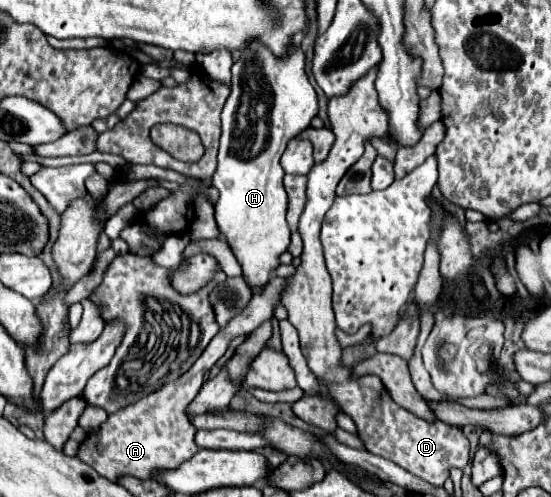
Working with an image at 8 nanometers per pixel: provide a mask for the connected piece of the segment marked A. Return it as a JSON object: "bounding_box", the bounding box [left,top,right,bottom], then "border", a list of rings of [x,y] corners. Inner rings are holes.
{"bounding_box":[78,277,288,481],"border":[[[272,277],[260,293],[252,295],[252,301],[248,301],[244,311],[240,311],[236,317],[232,317],[232,321],[228,321],[228,325],[220,327],[216,337],[208,343],[208,347],[204,349],[204,353],[200,355],[200,359],[192,365],[192,369],[188,373],[184,373],[176,381],[164,385],[150,397],[138,401],[136,405],[128,405],[122,411],[110,415],[106,419],[106,423],[102,425],[102,429],[98,433],[92,433],[80,445],[78,457],[84,463],[88,463],[90,467],[94,467],[100,475],[108,477],[110,481],[118,481],[120,477],[126,477],[126,475],[132,475],[138,479],[152,479],[154,471],[178,469],[184,461],[188,461],[198,451],[198,447],[194,443],[196,427],[188,421],[188,417],[184,413],[186,405],[200,391],[200,385],[204,383],[204,375],[226,353],[228,341],[232,341],[232,337],[250,333],[262,321],[266,321],[274,315],[274,307],[280,303],[280,293],[284,291],[284,285],[288,285],[286,279]]]}

